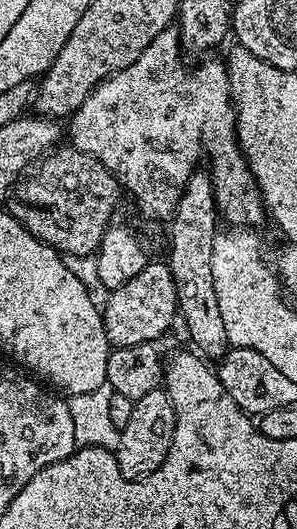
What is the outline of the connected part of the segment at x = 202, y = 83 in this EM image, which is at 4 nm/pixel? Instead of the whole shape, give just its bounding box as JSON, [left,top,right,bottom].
[66,25,266,229]

